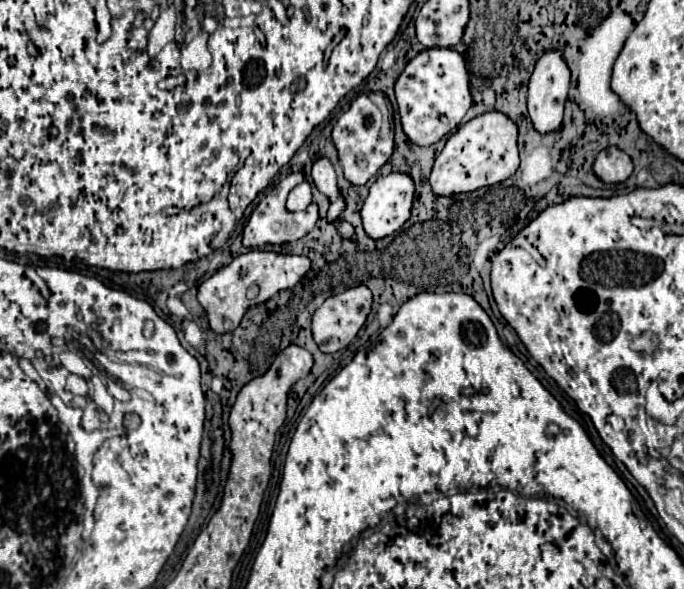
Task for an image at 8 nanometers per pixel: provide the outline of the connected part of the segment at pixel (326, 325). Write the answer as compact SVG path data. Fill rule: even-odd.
M355 286L349 288L341 294L329 296L313 314L313 322L311 322L311 332L313 332L313 340L319 346L321 352L337 352L341 348L347 348L349 342L357 336L359 328L365 324L367 314L371 312L371 304L373 304L373 294L367 286Z

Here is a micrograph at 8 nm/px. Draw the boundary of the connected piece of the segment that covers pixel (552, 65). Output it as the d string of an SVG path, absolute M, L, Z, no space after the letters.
M547 50L535 64L535 72L531 74L529 80L529 96L527 96L527 106L529 106L529 116L537 132L547 134L559 128L563 120L563 106L567 100L569 92L569 82L571 82L571 70L567 62L563 60L561 50Z

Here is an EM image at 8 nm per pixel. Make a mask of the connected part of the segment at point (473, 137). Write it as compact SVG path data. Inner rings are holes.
M491 110L475 116L449 136L445 148L435 160L429 176L431 188L437 196L451 196L459 192L473 192L481 186L491 186L507 180L519 168L517 124L503 112Z

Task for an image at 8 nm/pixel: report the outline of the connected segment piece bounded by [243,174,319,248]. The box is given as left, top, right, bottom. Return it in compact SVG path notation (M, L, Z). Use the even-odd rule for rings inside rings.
M289 174L287 178L283 178L271 192L265 194L265 198L257 204L257 208L253 210L245 230L243 230L243 244L245 246L263 246L263 244L285 244L285 242L295 242L299 238L303 238L307 232L313 230L315 222L317 222L317 204L309 204L307 210L303 212L289 212L285 208L285 202L287 202L287 194L297 186L301 184L305 178L301 174Z

